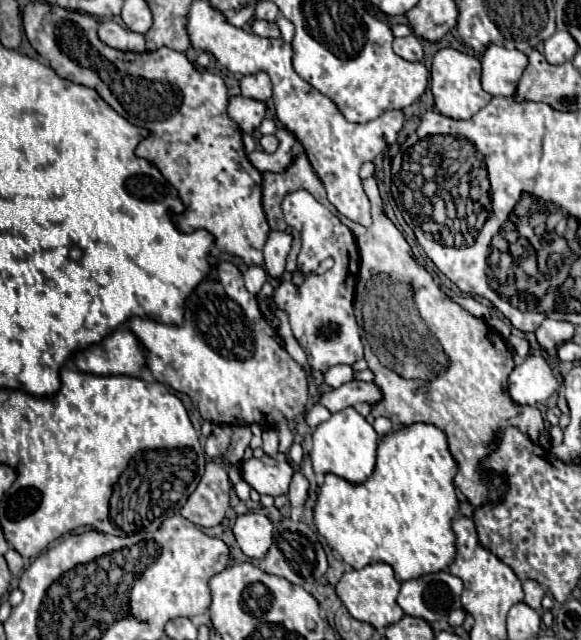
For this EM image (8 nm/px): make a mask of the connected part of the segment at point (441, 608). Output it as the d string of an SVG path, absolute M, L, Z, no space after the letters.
M439 571L405 581L401 585L397 603L405 615L437 623L447 619L451 611L461 609L461 591L463 581L459 581L459 577L451 575L449 571Z

